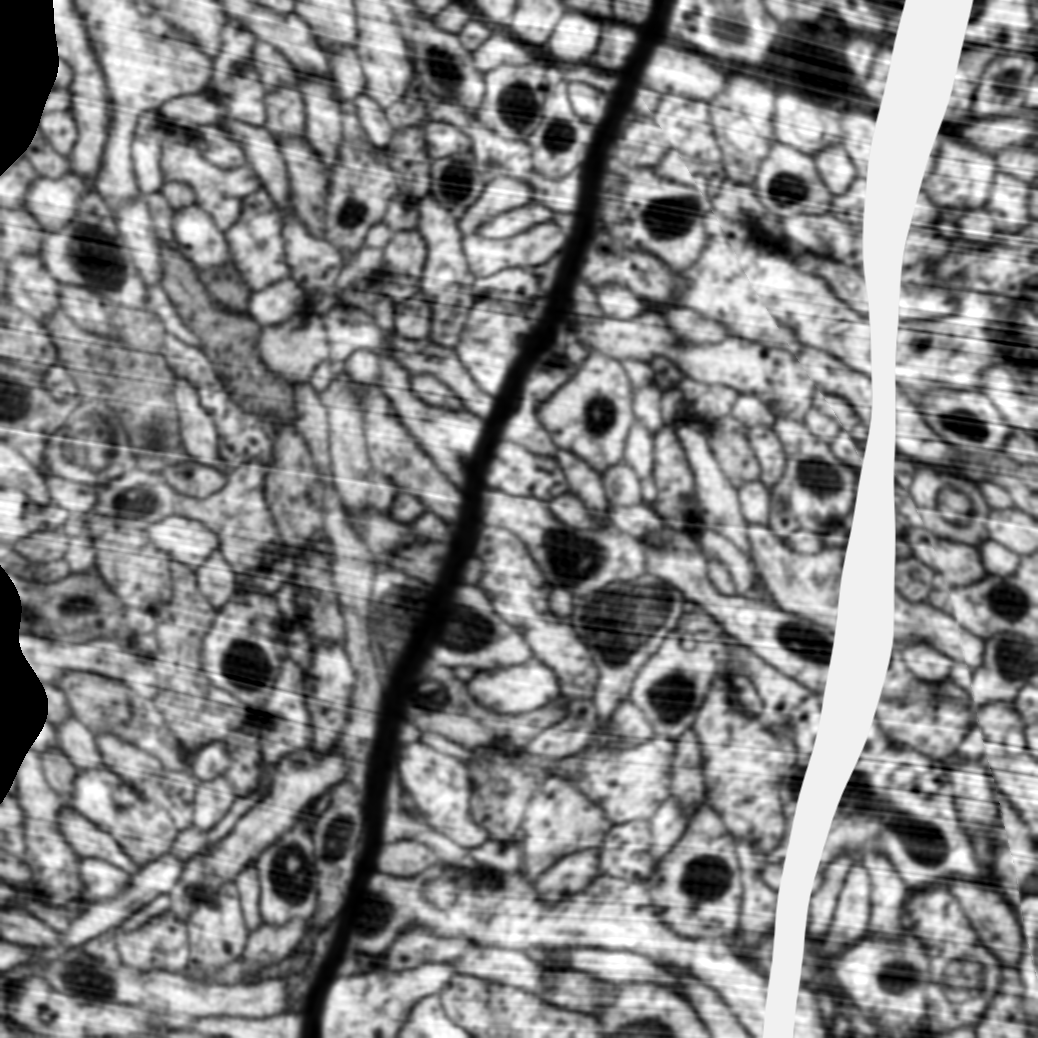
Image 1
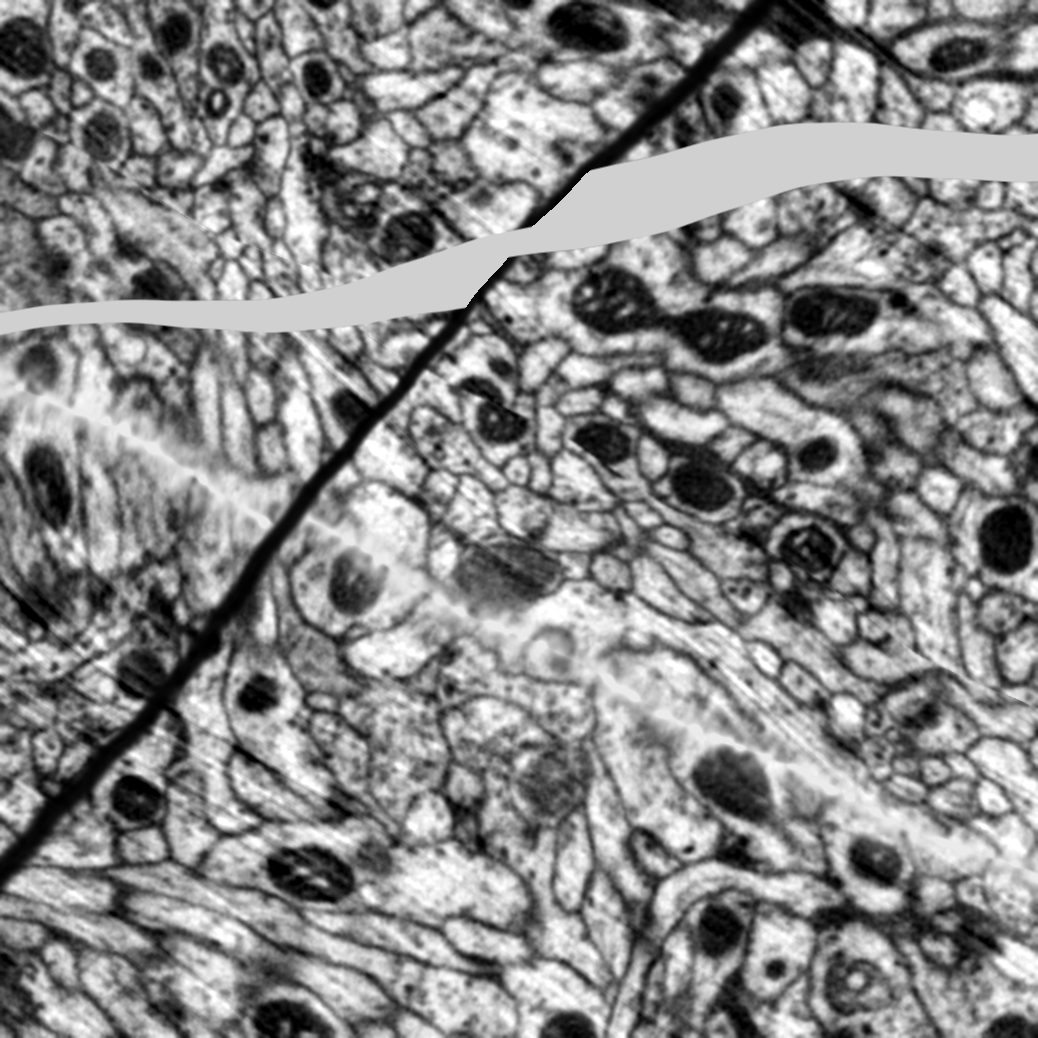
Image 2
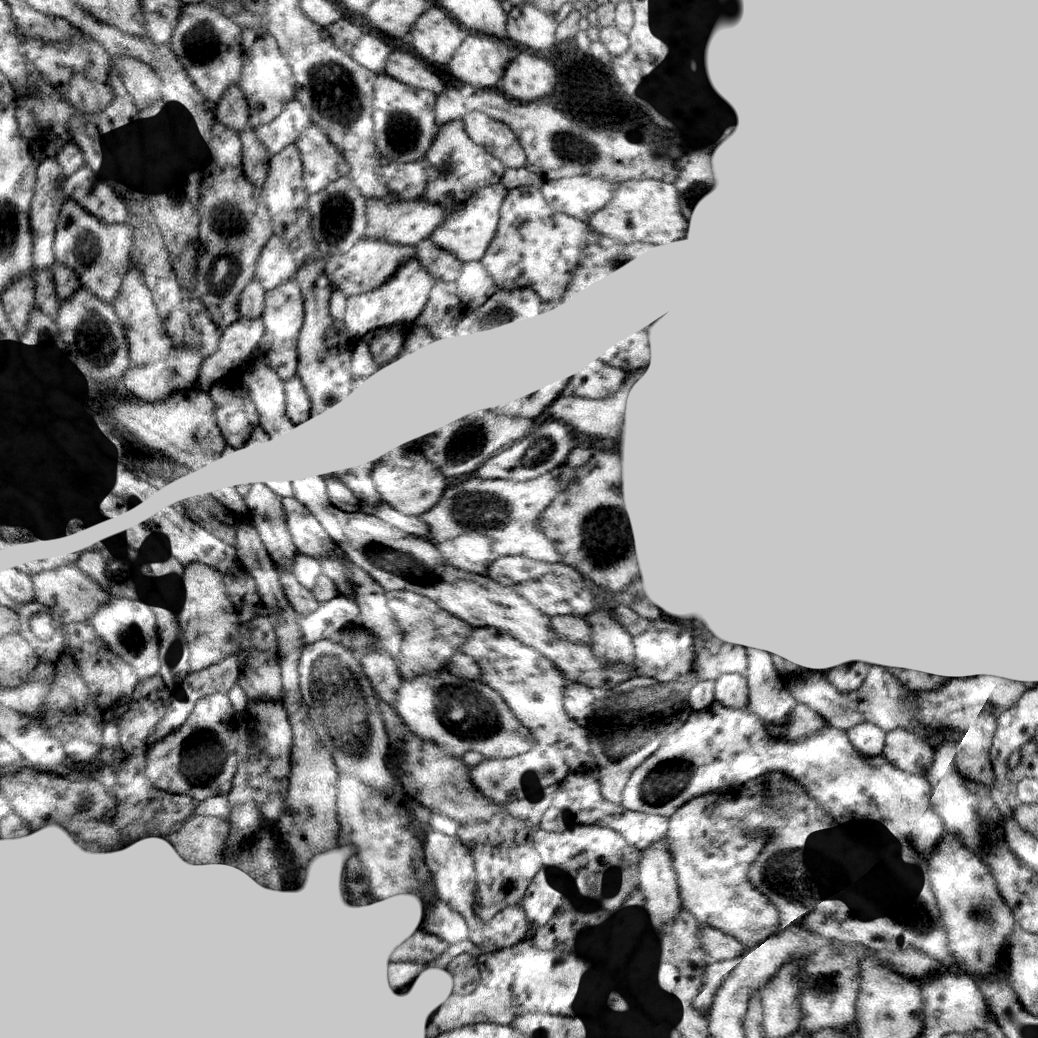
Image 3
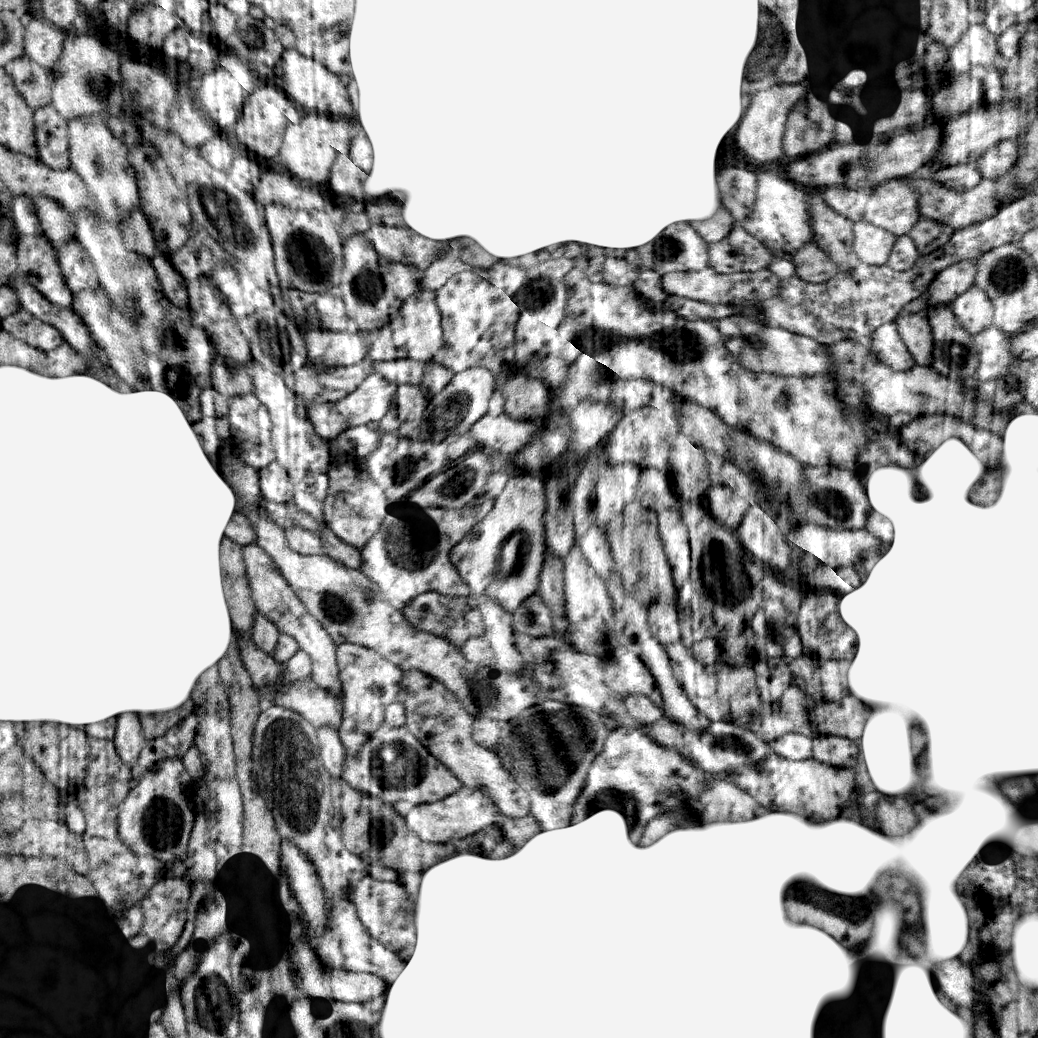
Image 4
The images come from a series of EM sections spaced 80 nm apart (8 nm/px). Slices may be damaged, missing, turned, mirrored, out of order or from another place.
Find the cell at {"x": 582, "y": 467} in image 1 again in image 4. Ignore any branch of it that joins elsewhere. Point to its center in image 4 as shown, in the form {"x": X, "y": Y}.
{"x": 500, "y": 632}

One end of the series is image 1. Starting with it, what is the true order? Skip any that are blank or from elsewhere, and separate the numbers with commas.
1, 4, 3, 2

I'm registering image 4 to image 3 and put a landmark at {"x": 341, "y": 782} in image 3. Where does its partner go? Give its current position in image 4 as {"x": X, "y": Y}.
{"x": 282, "y": 840}

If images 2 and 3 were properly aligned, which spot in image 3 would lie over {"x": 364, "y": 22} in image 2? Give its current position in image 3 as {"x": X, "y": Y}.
{"x": 393, "y": 142}

